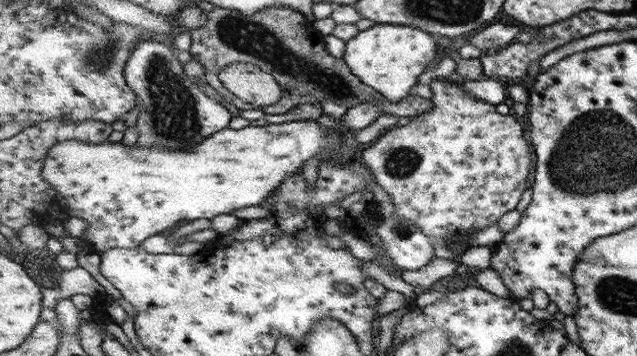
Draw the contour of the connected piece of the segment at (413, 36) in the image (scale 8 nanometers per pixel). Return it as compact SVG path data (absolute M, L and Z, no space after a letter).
M375 24L346 42L343 59L361 82L389 101L397 102L410 95L411 87L419 81L419 75L427 69L427 63L431 63L435 55L437 43L424 30L406 25Z

